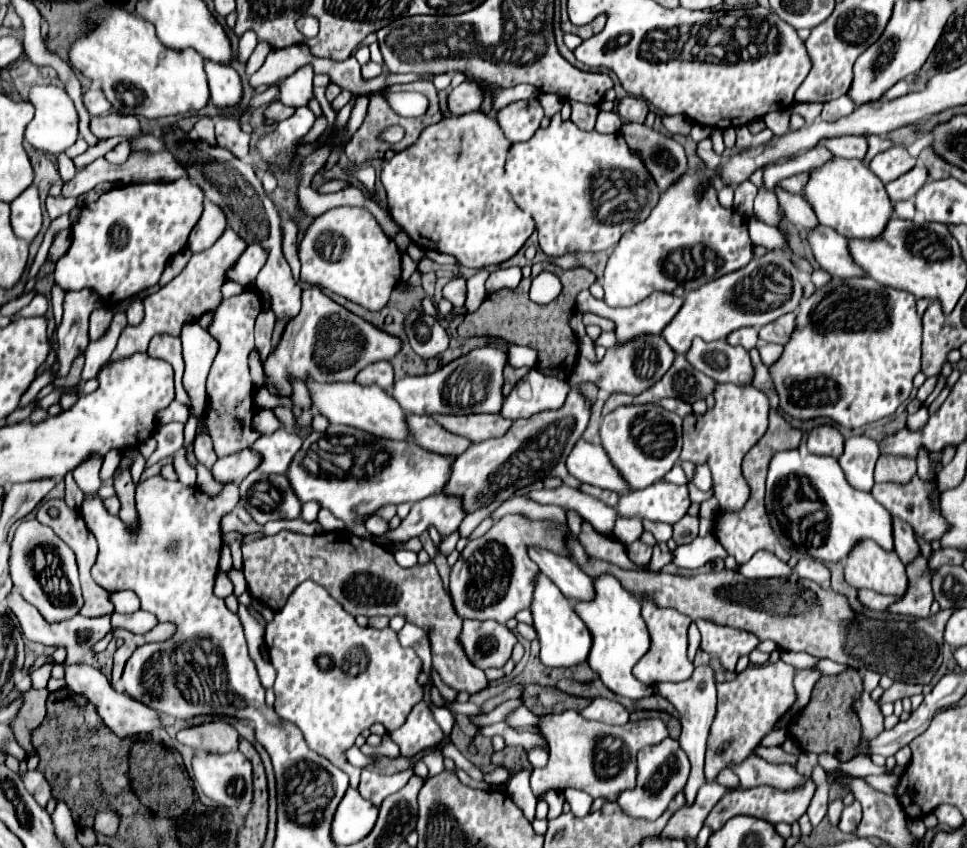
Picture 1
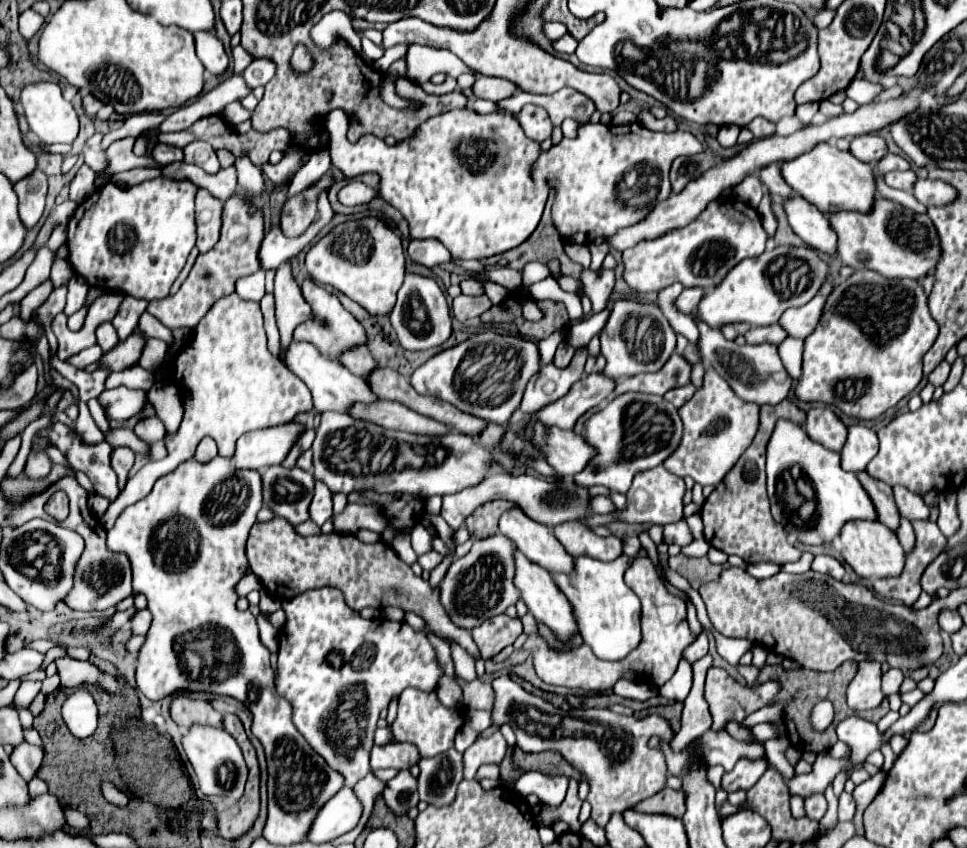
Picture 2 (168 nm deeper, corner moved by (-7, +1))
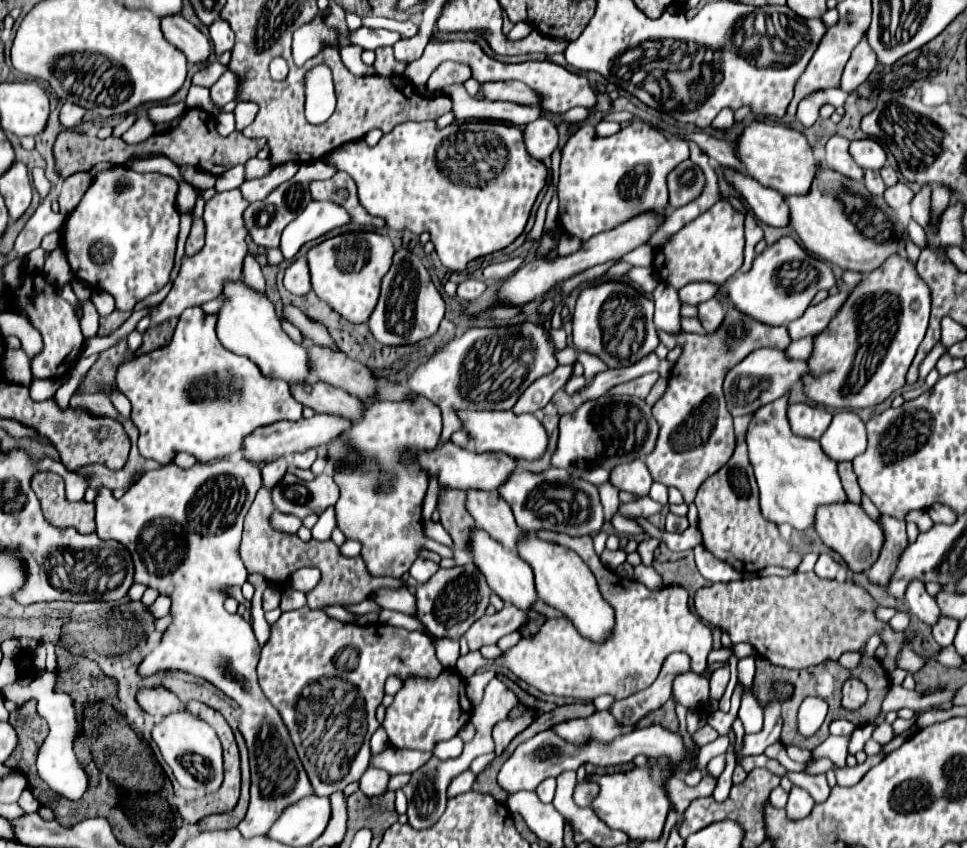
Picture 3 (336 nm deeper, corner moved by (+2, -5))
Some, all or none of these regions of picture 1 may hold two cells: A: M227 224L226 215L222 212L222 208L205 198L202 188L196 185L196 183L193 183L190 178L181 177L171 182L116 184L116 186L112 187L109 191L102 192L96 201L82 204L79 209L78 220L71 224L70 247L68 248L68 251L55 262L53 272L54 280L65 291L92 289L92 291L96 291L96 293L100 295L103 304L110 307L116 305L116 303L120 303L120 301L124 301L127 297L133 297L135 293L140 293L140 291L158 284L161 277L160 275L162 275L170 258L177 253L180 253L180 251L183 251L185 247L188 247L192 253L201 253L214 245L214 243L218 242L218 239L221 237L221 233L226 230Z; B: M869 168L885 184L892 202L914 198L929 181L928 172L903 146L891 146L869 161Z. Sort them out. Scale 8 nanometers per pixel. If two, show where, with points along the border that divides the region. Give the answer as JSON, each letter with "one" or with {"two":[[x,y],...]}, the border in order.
{"A":{"two":[[204,197],[201,213],[191,228],[186,246]]},"B":{"two":[[917,163],[900,176],[885,184]]}}

